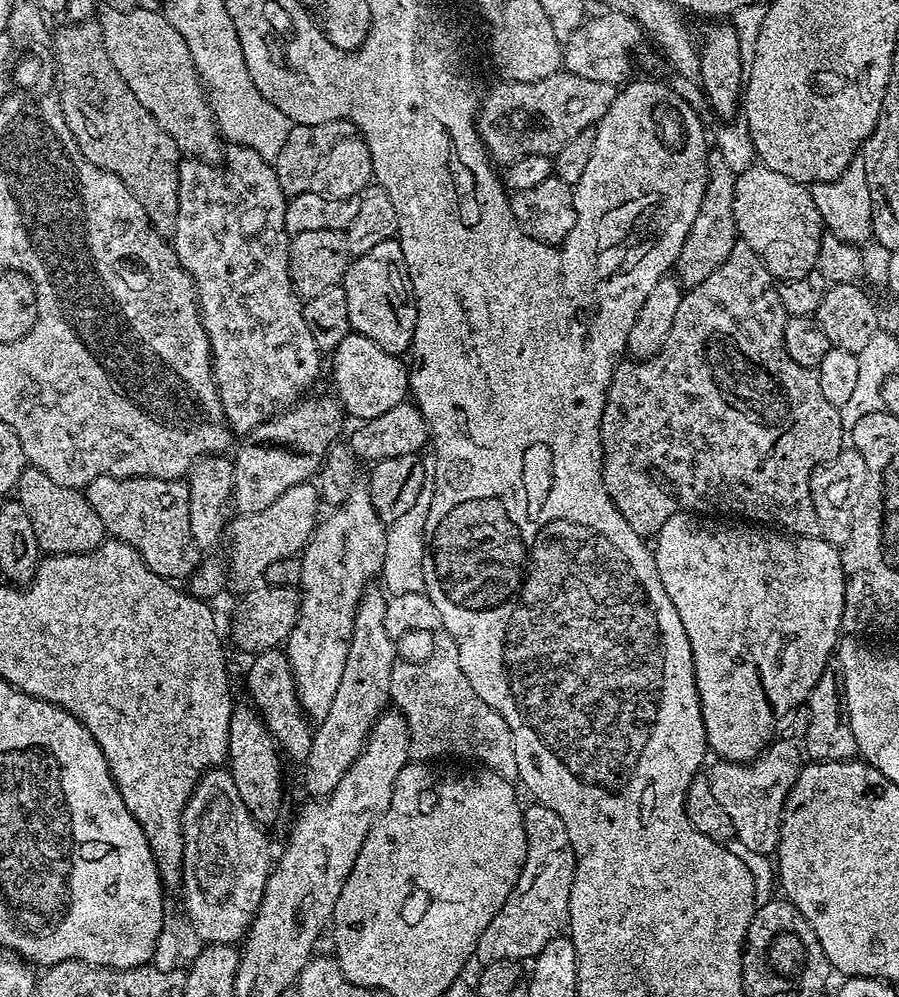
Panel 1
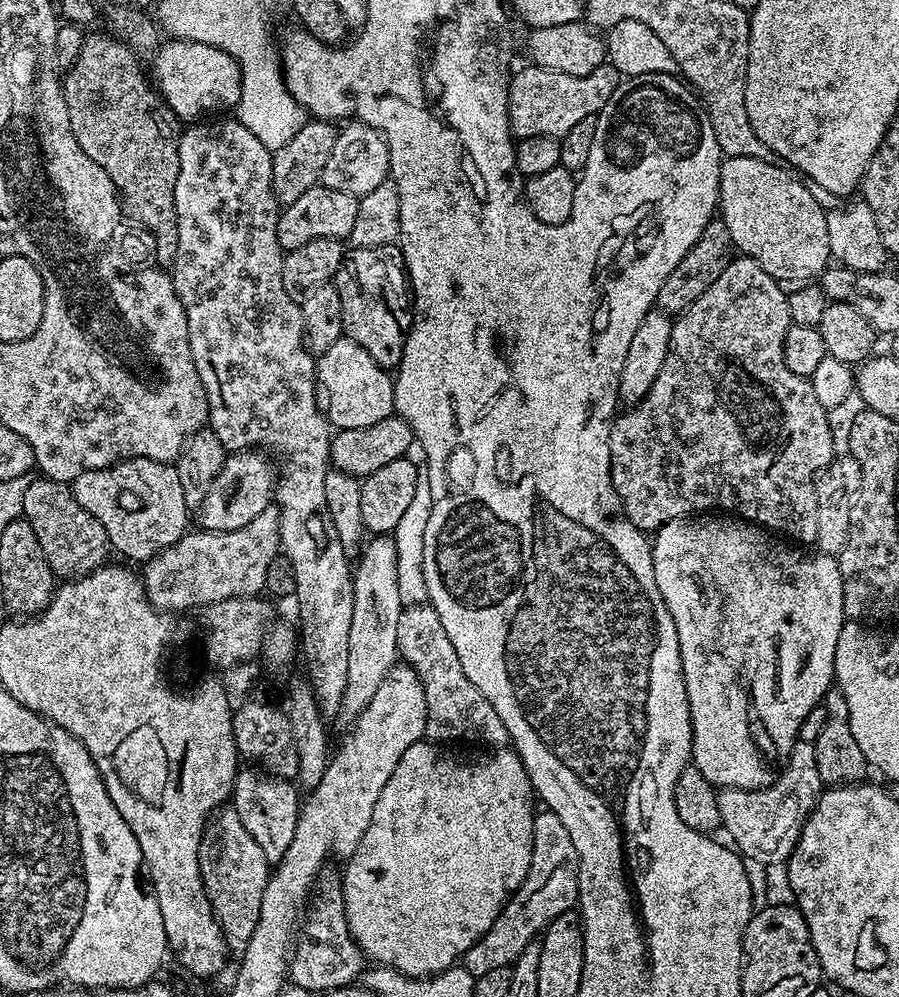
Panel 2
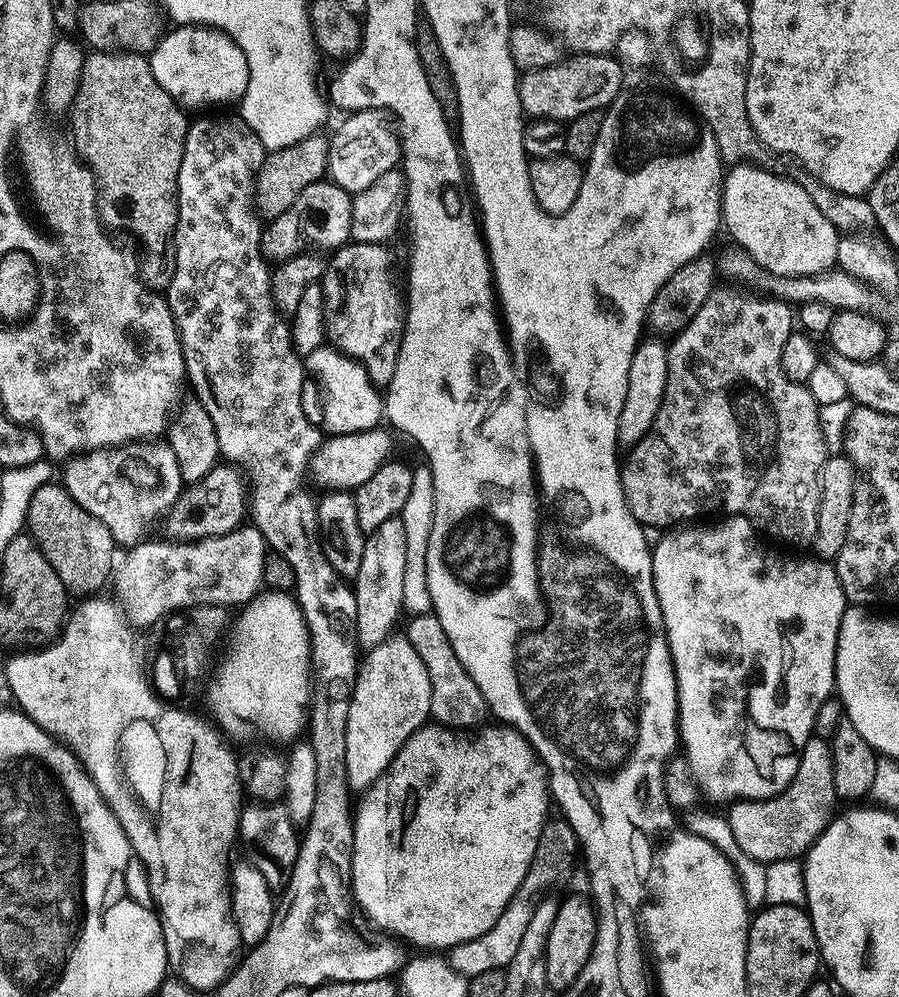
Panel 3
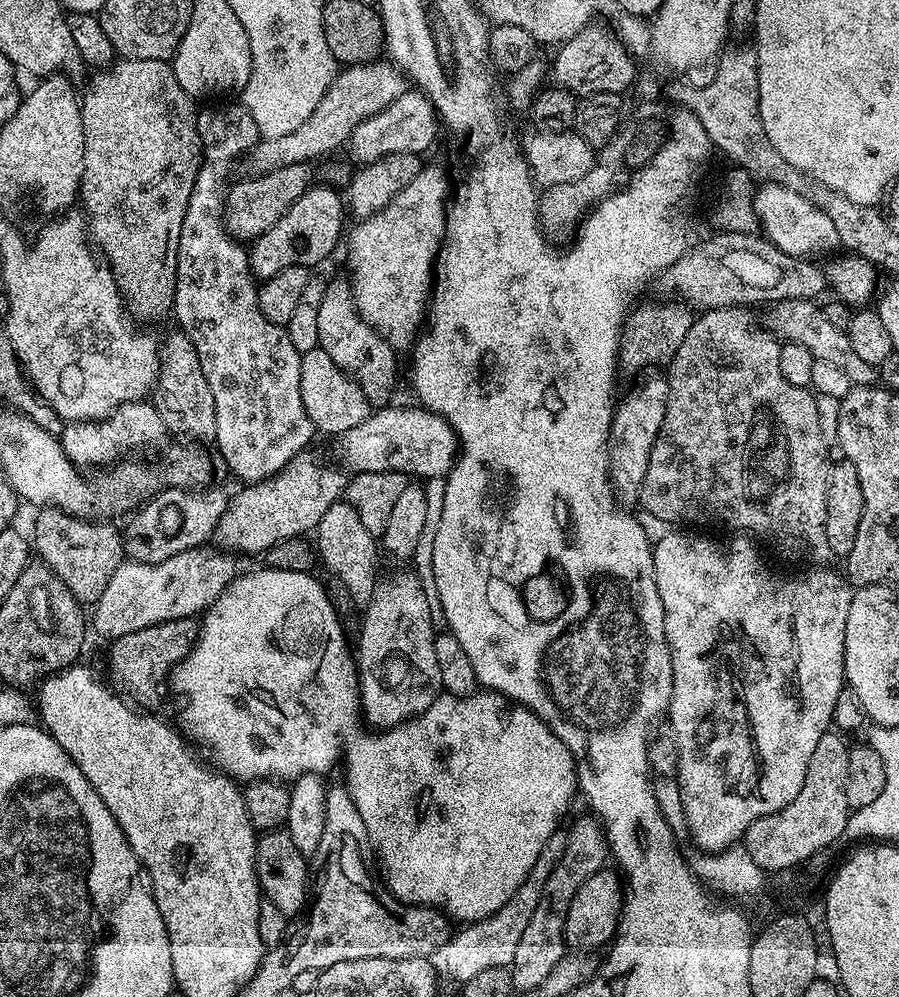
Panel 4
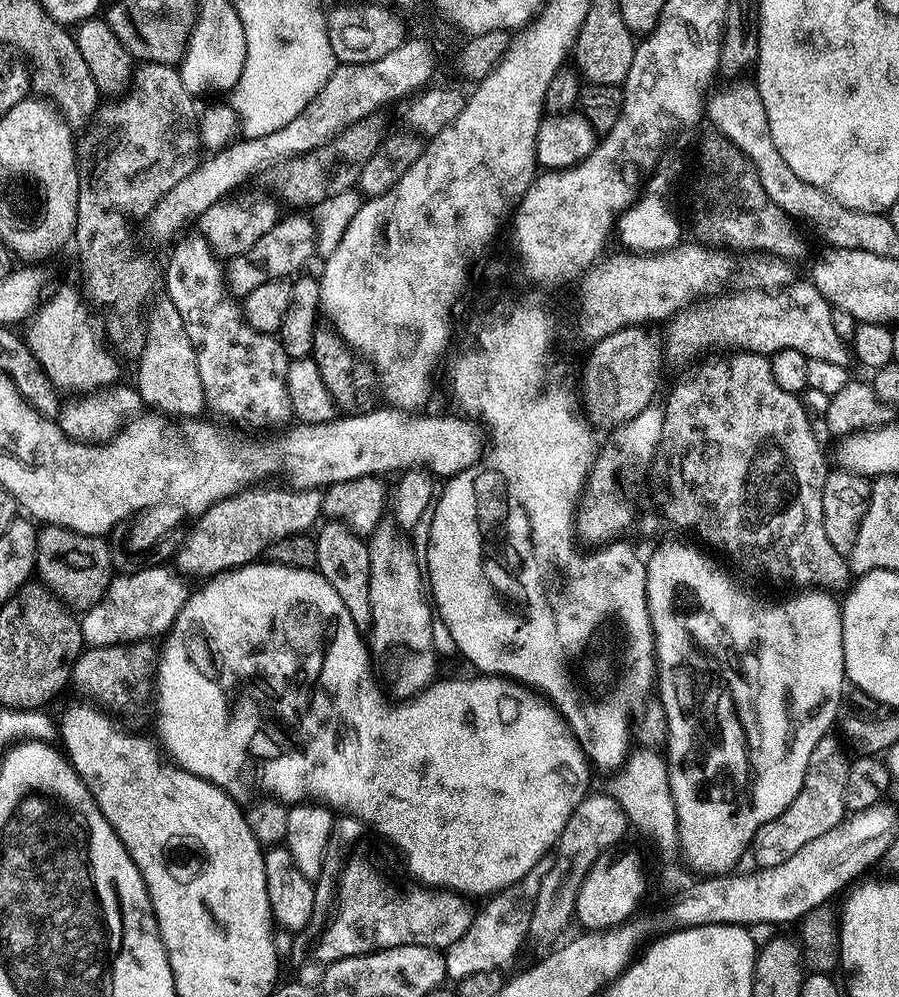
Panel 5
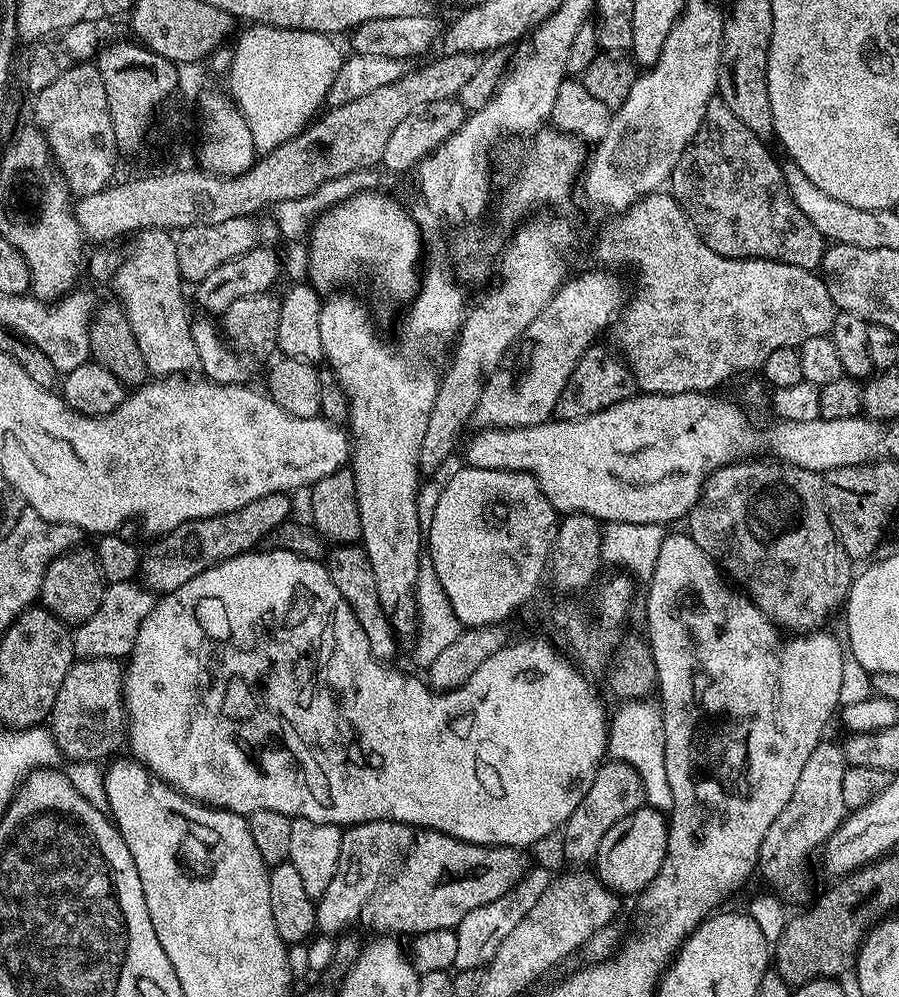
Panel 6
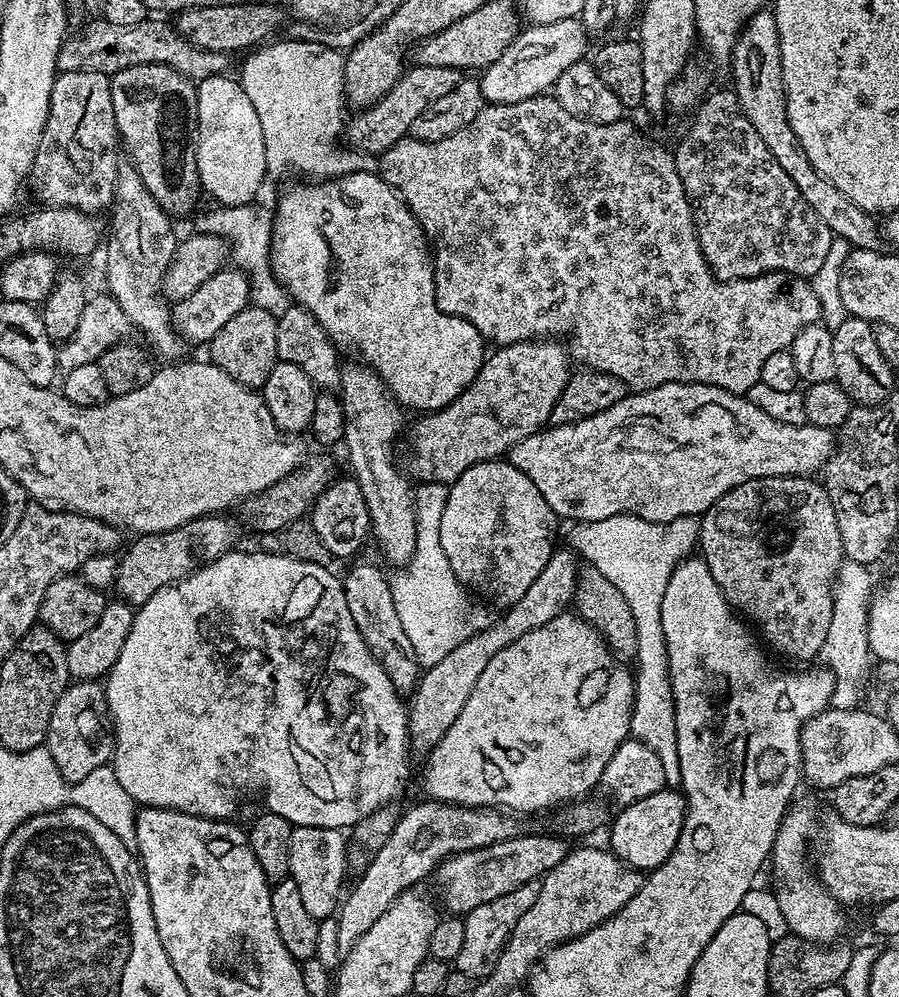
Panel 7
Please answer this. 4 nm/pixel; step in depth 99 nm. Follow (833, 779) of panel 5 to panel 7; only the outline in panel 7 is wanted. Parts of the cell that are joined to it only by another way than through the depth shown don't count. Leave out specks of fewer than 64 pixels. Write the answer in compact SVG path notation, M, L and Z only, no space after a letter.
M797 799L789 804L782 822L778 826L778 834L774 838L774 846L770 857L774 891L778 898L778 906L786 917L789 933L800 936L803 940L811 940L814 944L831 945L839 938L844 926L841 905L825 890L816 869L810 863L808 843L818 836L818 812L808 800Z

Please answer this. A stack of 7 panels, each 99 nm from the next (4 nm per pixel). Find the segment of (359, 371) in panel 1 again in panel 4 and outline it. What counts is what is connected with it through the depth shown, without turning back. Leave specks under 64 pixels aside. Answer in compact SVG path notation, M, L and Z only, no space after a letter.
M317 346L303 353L300 358L300 394L302 406L317 433L325 432L332 438L339 438L346 430L354 430L370 415L368 399L357 384L343 370L334 366L326 350Z

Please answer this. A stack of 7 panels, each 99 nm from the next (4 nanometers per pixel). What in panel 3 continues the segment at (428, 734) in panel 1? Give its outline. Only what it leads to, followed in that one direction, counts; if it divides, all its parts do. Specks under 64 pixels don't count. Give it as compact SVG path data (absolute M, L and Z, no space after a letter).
M434 614L427 615L414 617L409 630L406 630L406 635L414 646L414 650L418 650L418 656L422 658L427 673L430 674L431 715L437 721L458 730L473 729L481 723L479 720L484 715L486 717L489 715L488 703L478 690L474 678L470 678L466 666L462 666L462 662L458 660L458 654L454 654L454 646L450 646L450 638L446 638L446 630L442 630L442 622L438 622L438 618Z

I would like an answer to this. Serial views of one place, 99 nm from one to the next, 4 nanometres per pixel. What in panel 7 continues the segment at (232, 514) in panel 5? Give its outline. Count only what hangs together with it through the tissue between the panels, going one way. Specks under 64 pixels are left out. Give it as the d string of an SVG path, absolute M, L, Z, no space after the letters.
M224 514L202 516L169 532L137 535L133 539L136 541L128 549L123 549L124 556L119 557L115 595L120 595L117 597L125 604L145 604L147 600L154 598L154 594L158 594L158 590L168 588L203 568L206 561L217 560L219 556L233 551L237 547L236 539L240 536L240 528L226 517Z

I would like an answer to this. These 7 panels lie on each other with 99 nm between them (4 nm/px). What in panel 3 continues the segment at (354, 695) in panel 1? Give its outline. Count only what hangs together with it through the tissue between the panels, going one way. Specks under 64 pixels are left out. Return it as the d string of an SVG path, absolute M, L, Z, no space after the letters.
M399 515L382 522L364 541L362 566L354 577L356 593L356 639L361 645L380 644L392 631L406 601L403 590L405 577L407 530L409 525Z

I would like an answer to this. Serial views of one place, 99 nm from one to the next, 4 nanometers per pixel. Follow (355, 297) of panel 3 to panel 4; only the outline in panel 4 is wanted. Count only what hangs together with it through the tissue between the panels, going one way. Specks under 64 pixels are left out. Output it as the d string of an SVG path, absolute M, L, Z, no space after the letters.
M336 276L327 281L322 294L322 306L318 306L318 347L326 350L334 362L360 388L362 394L368 399L369 405L384 406L389 403L392 391L396 388L396 358L394 349L379 332L368 324L356 312L355 302L352 298L352 285L347 279Z

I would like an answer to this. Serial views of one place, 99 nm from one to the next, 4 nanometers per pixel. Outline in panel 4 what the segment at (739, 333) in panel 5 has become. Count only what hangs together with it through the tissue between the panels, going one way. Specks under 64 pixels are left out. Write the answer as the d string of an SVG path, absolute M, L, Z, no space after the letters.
M781 300L779 304L771 305L770 312L770 327L781 341L806 346L813 360L830 362L833 366L838 366L838 370L842 370L842 374L846 374L846 378L850 378L857 385L872 386L877 383L877 369L858 358L854 346L850 346L850 338L845 329L830 326L830 322L826 322L826 314L819 303L811 300Z

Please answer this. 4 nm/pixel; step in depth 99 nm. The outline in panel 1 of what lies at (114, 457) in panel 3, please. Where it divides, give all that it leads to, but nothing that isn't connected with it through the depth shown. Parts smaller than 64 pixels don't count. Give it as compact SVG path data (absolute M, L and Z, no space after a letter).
M103 476L94 478L94 482L90 482L88 487L83 489L83 494L88 499L90 506L94 508L94 514L98 514L98 518L102 518L105 533L111 539L120 540L134 550L138 550L138 554L147 562L150 570L154 570L154 574L173 582L180 582L184 572L192 574L197 571L198 565L201 563L202 552L196 547L194 538L190 534L188 486L183 479L163 480L149 476L135 476L123 480L113 476Z

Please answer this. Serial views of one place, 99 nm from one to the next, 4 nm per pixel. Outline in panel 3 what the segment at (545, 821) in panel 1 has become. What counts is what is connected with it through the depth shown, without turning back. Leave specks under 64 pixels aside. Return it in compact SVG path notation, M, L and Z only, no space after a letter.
M563 818L549 819L538 838L538 850L534 850L530 870L526 870L526 878L522 878L522 886L518 886L518 890L514 890L514 898L510 898L506 910L502 910L502 914L498 914L498 922L494 922L494 926L490 926L490 930L486 930L486 934L478 934L478 938L470 938L470 942L455 944L453 948L447 949L446 959L449 966L459 975L467 978L483 974L486 970L503 970L507 968L510 958L514 958L514 954L522 942L522 934L526 934L526 926L530 926L530 918L534 918L534 910L541 900L551 893L548 891L551 890L552 883L571 866L572 859L575 856L578 856L578 841L568 821Z

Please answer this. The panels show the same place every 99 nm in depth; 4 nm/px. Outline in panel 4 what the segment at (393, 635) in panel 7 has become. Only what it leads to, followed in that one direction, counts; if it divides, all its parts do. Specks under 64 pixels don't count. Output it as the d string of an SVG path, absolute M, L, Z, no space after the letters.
M337 502L322 514L322 522L318 522L314 533L314 548L318 553L318 560L328 567L328 572L334 579L340 580L342 587L348 591L348 596L354 603L366 606L372 601L372 593L378 582L374 578L374 568L376 566L376 548L378 552L377 537L362 526L358 519L358 514L346 502Z

